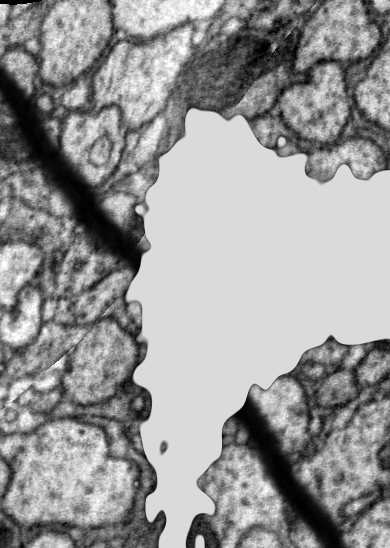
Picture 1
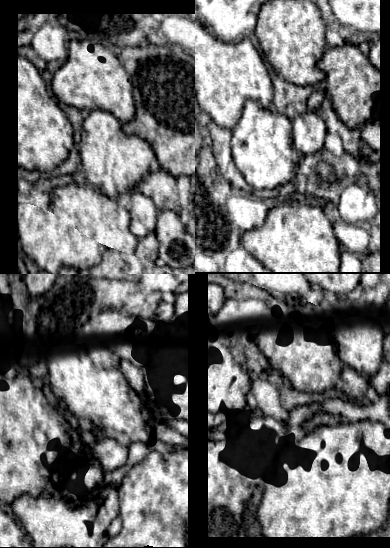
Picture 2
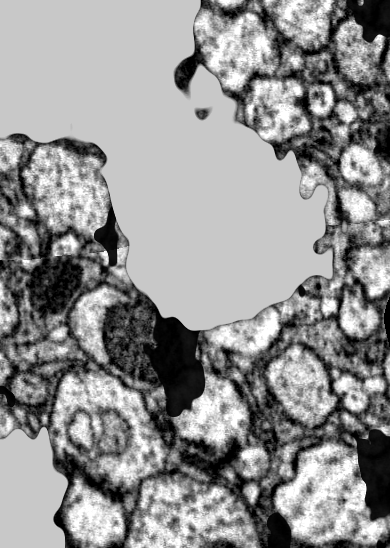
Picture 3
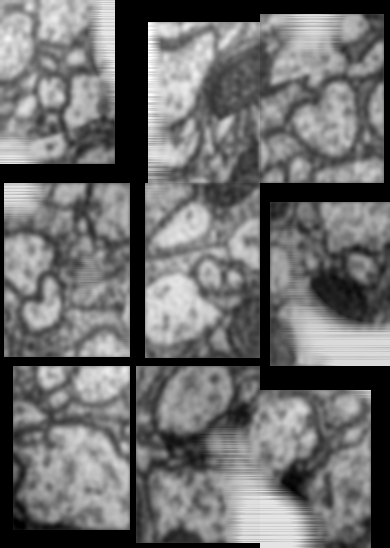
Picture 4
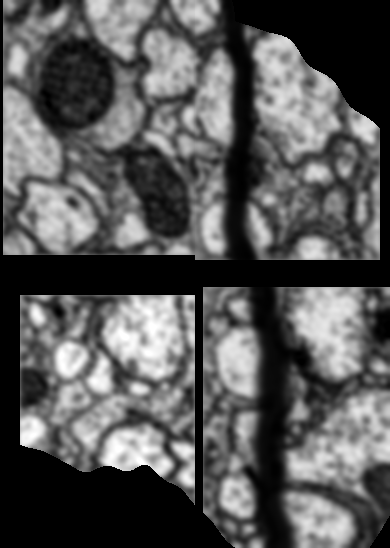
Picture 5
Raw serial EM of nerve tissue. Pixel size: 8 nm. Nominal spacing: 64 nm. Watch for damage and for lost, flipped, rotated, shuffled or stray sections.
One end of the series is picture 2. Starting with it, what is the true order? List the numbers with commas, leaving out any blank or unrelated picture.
2, 5, 4, 1, 3

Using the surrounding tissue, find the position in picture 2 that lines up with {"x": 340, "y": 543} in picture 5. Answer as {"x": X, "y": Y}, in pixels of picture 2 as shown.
{"x": 297, "y": 532}

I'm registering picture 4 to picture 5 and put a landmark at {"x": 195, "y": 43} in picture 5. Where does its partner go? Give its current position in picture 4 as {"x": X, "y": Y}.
{"x": 371, "y": 138}

